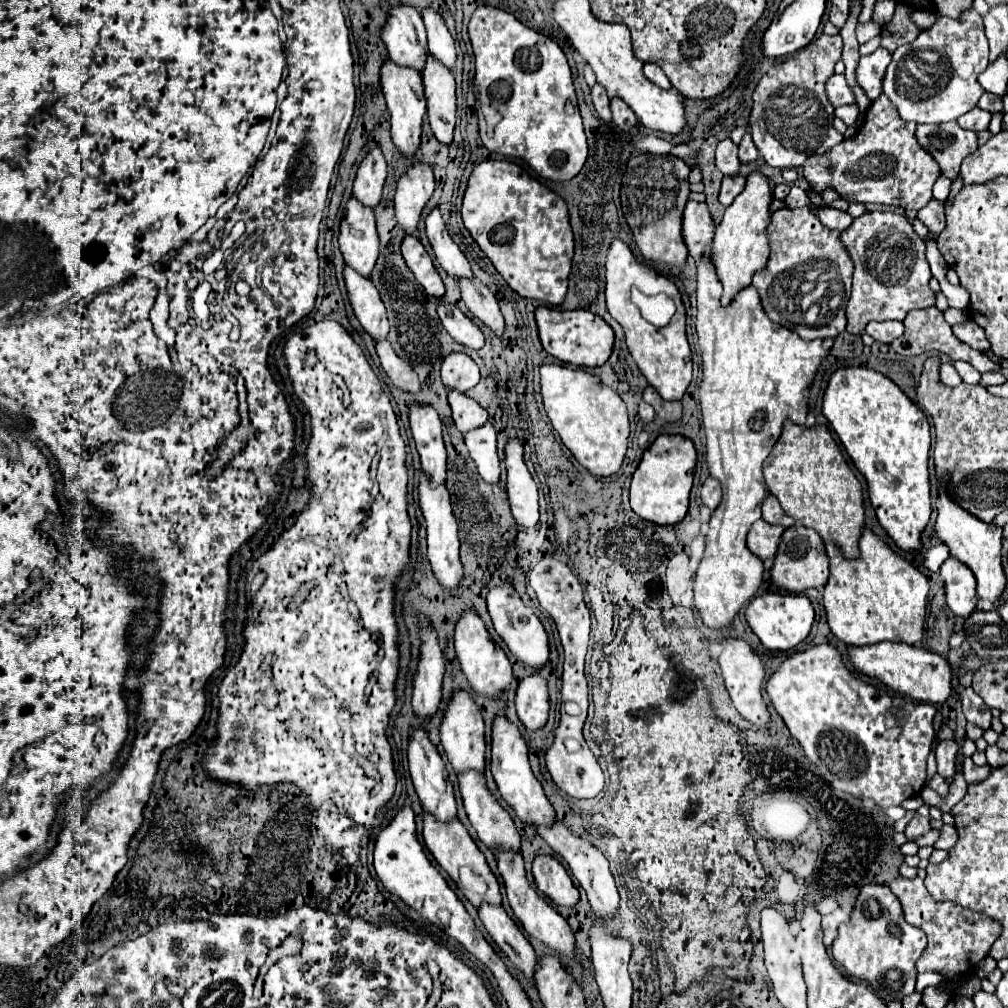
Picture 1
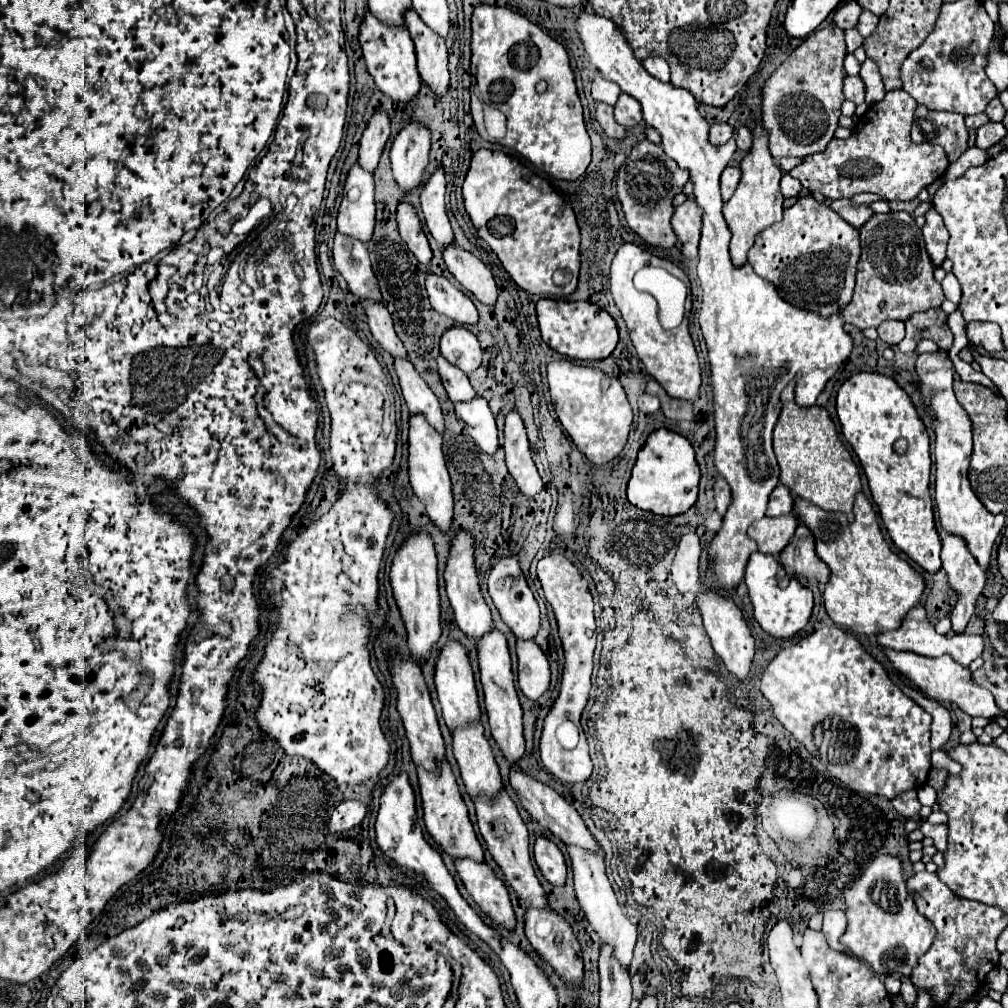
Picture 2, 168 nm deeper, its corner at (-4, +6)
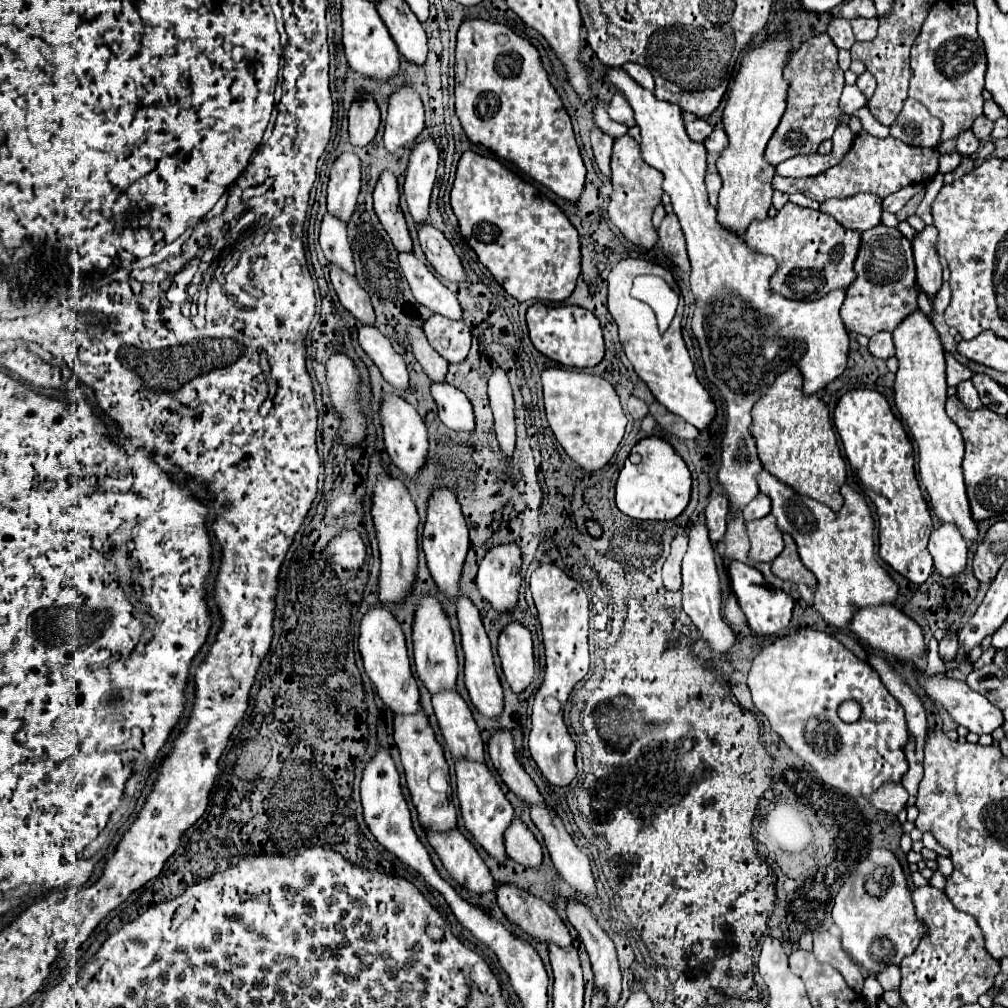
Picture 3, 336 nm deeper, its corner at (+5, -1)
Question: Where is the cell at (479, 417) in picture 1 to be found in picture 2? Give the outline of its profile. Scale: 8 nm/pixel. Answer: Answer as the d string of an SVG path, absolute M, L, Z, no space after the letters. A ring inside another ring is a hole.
M438 354L436 362L438 362L438 372L440 372L440 378L444 382L444 388L446 388L452 402L470 400L476 396L474 388L468 382L468 376L460 368L450 364L442 354Z

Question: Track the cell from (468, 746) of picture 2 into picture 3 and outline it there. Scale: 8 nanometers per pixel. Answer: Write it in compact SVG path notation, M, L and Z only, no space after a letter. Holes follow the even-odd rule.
M457 691L439 693L433 697L433 709L453 761L469 759L485 763L479 727L461 695Z

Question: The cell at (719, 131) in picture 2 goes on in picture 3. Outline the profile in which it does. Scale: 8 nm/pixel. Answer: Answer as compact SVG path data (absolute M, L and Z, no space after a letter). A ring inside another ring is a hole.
M695 119L695 121L691 121L691 123L685 123L685 129L687 129L689 137L691 137L693 141L697 141L697 143L703 143L705 137L709 137L711 131L713 131L713 127L711 127L705 119Z

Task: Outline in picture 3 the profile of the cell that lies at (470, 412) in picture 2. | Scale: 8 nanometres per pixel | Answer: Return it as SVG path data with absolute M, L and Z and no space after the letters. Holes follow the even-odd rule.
M433 383L431 395L437 403L439 419L445 423L445 427L463 433L475 433L473 405L463 391L449 383Z

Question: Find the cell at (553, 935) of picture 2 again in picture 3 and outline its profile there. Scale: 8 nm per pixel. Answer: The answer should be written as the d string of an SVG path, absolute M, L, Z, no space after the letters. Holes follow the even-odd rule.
M499 885L495 889L497 893L497 903L501 907L501 911L505 913L505 917L515 923L517 927L521 927L529 937L533 937L535 941L541 941L545 945L559 945L559 947L569 947L571 945L571 935L569 935L569 929L565 927L565 923L561 921L561 917L541 899L525 893L523 889L517 889L517 887L511 887L511 885Z

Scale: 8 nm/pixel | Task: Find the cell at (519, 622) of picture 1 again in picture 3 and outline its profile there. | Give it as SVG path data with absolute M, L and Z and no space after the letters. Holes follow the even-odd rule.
M507 543L507 545L499 545L495 549L491 549L485 559L481 561L481 571L477 573L477 589L481 593L481 597L499 613L507 613L513 611L517 607L519 601L519 569L521 569L521 551L515 543Z

